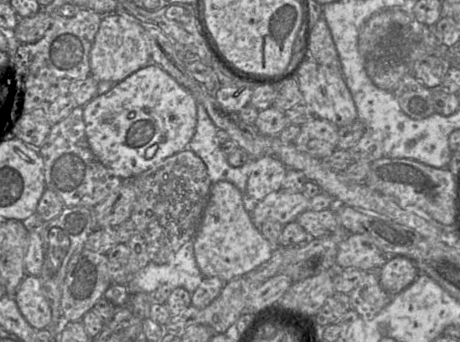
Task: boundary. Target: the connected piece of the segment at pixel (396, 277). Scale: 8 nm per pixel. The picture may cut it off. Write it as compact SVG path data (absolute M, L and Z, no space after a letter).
M393 255L376 271L381 286L391 295L406 289L419 275L416 264L403 255Z

